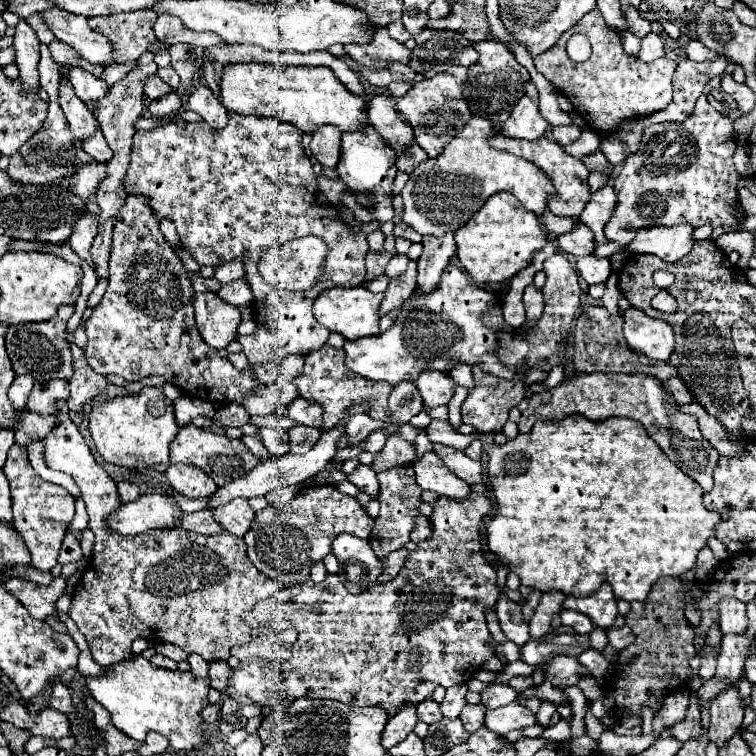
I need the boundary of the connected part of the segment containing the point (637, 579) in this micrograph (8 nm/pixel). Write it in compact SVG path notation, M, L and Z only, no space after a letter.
M567 416L559 422L539 422L537 426L531 428L527 434L519 434L513 440L507 440L503 446L493 444L487 450L489 462L487 462L487 482L493 490L497 510L487 522L487 548L497 554L511 572L515 572L521 578L521 584L531 586L533 590L539 592L563 592L567 596L585 596L587 592L593 592L599 588L603 582L609 582L613 586L613 594L619 600L635 602L635 600L645 600L651 586L661 578L661 576L681 576L687 570L695 566L695 558L703 546L707 546L707 538L715 536L715 526L723 520L723 514L719 512L709 512L701 498L701 486L691 480L687 474L683 474L665 454L663 450L647 436L647 432L637 424L635 420L629 418L609 418L603 422L591 422L585 420L585 416Z

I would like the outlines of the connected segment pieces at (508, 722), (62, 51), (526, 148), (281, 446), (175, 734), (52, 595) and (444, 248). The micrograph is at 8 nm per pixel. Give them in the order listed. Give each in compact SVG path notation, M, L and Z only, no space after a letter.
M517 702L485 712L485 726L499 736L505 736L509 730L521 730L525 726L533 726L535 722L537 722L535 714Z
M53 40L53 42L49 44L49 50L51 50L51 54L53 54L53 60L55 60L57 64L61 64L61 66L79 66L79 68L83 68L83 70L93 72L93 76L97 76L97 78L103 76L103 70L105 70L105 68L93 66L93 64L89 64L87 60L81 60L81 56L77 56L77 52L73 52L73 48L69 48L69 44L61 44L61 40Z
M495 132L491 138L489 138L489 144L493 148L499 148L499 150L505 150L505 152L511 152L515 156L521 156L529 162L533 162L555 186L557 190L557 198L549 200L549 210L555 214L555 216L573 216L577 218L589 198L591 198L591 192L589 192L589 184L587 184L587 176L589 176L589 170L581 164L579 158L573 158L569 156L557 142L553 142L551 138L541 138L541 140L517 140L517 138L507 138L505 134L501 132Z
M263 428L257 434L261 436L261 442L271 456L283 456L285 452L289 452L289 438L287 438L285 430Z
M137 656L119 664L111 664L99 676L85 676L91 696L109 710L111 722L125 736L143 742L145 728L169 738L175 750L193 750L207 744L201 712L209 704L207 678L193 678L191 672L165 670L153 666L147 658Z
M57 576L49 586L39 586L21 578L11 578L5 582L5 588L9 588L9 592L13 592L13 596L17 596L17 600L25 604L25 608L29 608L31 616L39 620L45 620L47 616L57 614L55 602L63 594L65 587L66 580L61 576Z
M445 232L445 236L423 236L423 254L417 260L417 290L421 294L433 292L437 286L437 280L445 266L449 264L449 258L455 256L455 242L453 232Z

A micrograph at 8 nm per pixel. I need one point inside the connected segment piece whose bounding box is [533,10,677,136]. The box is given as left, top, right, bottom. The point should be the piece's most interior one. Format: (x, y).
(628, 88)

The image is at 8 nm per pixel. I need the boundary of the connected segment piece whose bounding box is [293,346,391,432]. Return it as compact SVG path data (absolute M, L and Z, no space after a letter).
M323 346L317 352L311 352L309 356L303 358L305 366L303 372L293 380L293 384L299 390L299 396L309 400L309 402L317 402L323 408L323 424L321 424L321 432L327 432L329 428L337 428L337 424L345 422L347 418L347 410L353 408L353 404L369 404L369 414L371 418L385 418L389 414L389 404L387 398L391 394L391 386L385 382L373 382L373 380L365 380L363 376L357 376L355 372L349 372L345 368L345 352L331 348L331 346Z

